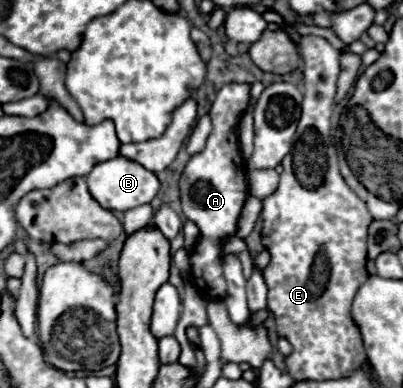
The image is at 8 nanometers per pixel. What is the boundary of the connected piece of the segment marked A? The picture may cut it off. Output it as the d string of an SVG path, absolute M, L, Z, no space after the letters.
M226 83L210 109L212 133L204 151L192 155L180 177L180 199L186 219L200 227L200 239L196 253L192 255L192 281L208 299L226 297L226 279L222 275L220 245L226 237L236 233L242 205L248 197L246 185L246 161L238 145L238 123L250 101L250 83Z

